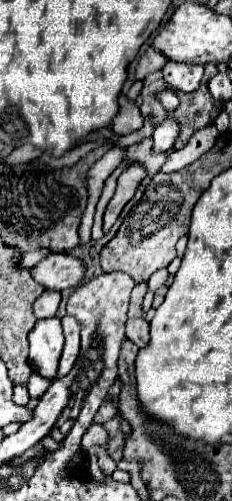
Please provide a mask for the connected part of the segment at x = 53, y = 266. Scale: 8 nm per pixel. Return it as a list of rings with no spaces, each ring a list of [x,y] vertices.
[[[50,253],[42,261],[38,261],[30,271],[34,271],[34,281],[42,283],[46,289],[70,289],[76,287],[86,267],[80,259],[68,255],[68,253]]]

